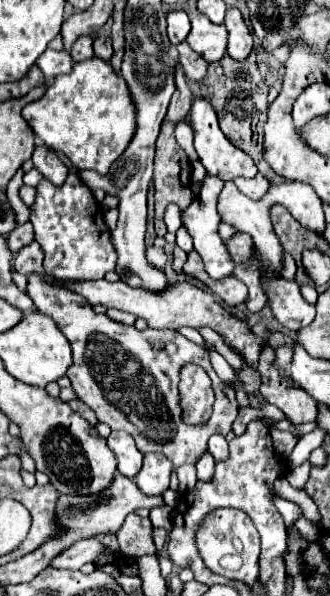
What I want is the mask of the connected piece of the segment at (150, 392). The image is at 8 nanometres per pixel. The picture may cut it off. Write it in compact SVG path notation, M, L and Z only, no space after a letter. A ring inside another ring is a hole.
M40 276L28 278L28 296L42 314L48 314L58 324L72 346L74 364L66 376L72 380L78 398L94 410L100 422L112 430L128 432L142 454L162 452L174 466L196 464L206 452L206 442L212 434L226 436L232 430L238 414L236 390L216 376L204 346L190 342L176 330L136 330L134 326L118 324L106 314L96 314L82 296L68 292L68 288L52 286ZM188 362L208 372L216 392L214 414L202 426L188 426L180 420L178 374Z

